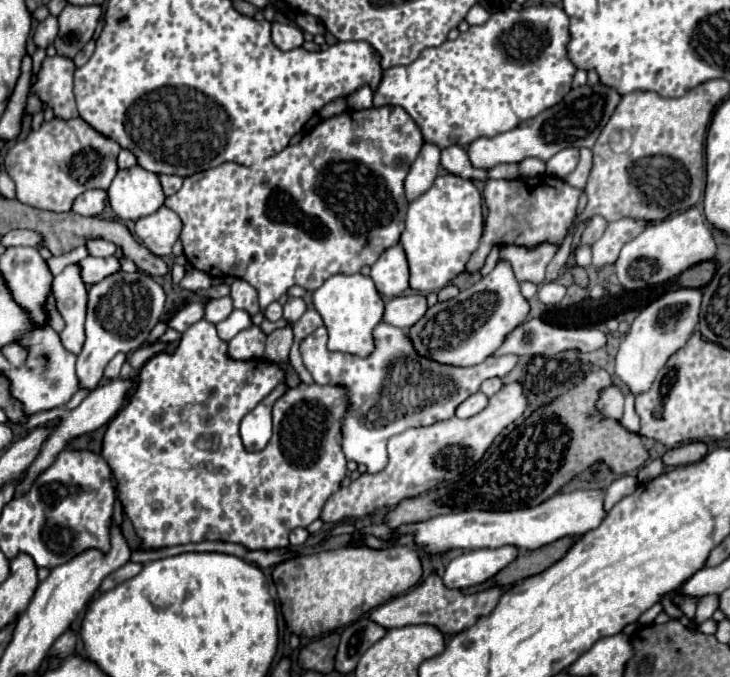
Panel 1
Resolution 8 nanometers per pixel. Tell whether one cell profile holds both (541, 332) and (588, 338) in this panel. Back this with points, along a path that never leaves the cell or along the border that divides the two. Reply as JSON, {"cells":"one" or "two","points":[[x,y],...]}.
{"cells":"one","points":[[565,333]]}

